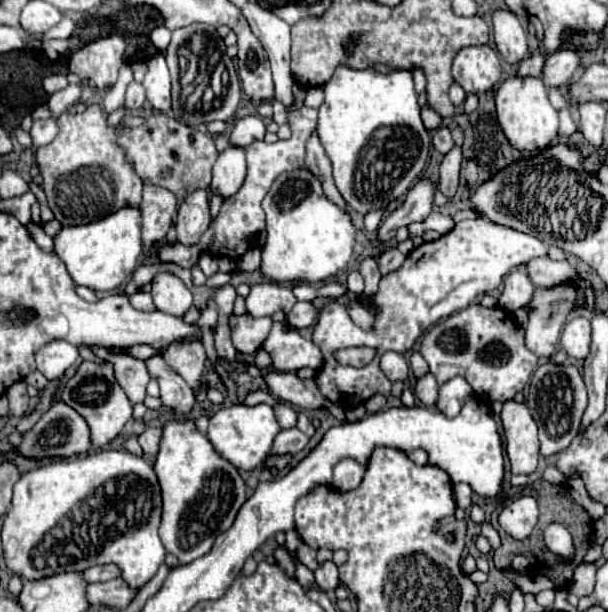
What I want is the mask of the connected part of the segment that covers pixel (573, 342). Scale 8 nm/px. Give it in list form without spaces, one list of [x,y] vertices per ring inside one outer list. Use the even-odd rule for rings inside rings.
[[[574,318],[566,322],[560,344],[570,358],[586,358],[590,352],[590,320]]]

